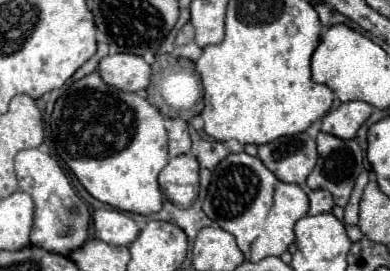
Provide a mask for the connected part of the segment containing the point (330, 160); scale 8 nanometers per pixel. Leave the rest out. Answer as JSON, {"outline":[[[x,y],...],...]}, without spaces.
{"outline":[[[319,132],[319,136],[317,136],[317,152],[319,152],[317,166],[309,174],[307,186],[311,190],[317,190],[317,188],[329,190],[333,194],[335,204],[345,206],[347,200],[349,200],[349,194],[353,190],[353,184],[355,184],[357,176],[363,170],[363,152],[361,152],[359,144],[355,140],[341,140],[341,138],[333,136],[333,134]]]}

